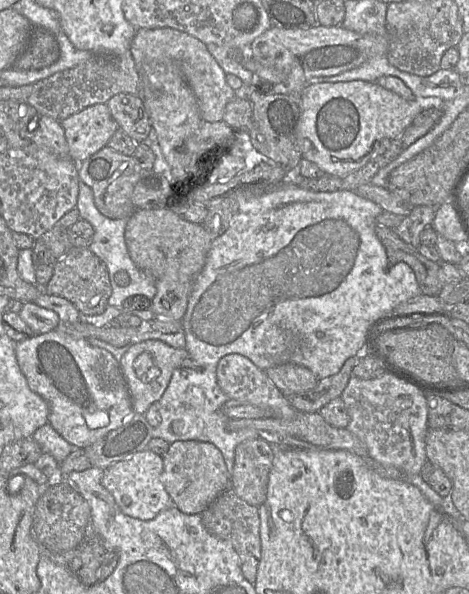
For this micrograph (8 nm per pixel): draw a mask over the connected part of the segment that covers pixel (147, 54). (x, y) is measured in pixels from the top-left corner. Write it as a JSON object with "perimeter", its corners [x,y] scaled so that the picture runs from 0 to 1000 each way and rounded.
{"perimeter":[[[360,45],[294,49],[277,86],[301,135],[296,162],[303,168],[305,165],[328,165],[330,153],[345,150],[337,136],[337,109],[354,109],[356,104],[369,104],[380,113],[407,148],[420,167],[433,204],[473,204],[482,177],[505,163],[505,155],[482,138],[482,123],[446,89],[439,76],[394,54]]]}

